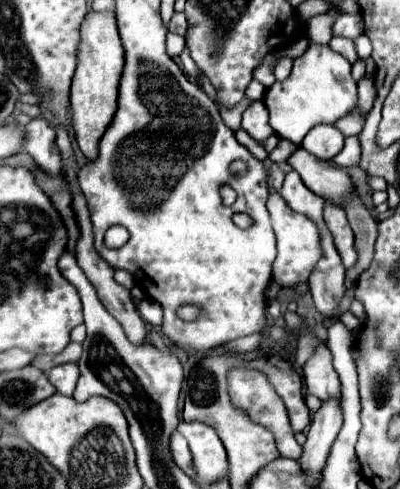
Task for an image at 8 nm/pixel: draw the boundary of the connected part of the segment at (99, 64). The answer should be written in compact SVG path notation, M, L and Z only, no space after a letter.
M89 11L81 21L81 41L77 45L77 67L71 81L73 129L81 153L93 161L97 143L117 109L117 83L123 71L123 47L111 11Z

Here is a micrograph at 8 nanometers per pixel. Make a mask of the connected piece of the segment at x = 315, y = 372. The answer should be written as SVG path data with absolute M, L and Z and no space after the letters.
M319 343L319 347L315 347L313 355L309 357L309 361L303 365L303 379L309 393L317 395L321 401L339 395L341 391L339 375L333 369L331 351L327 349L325 343Z

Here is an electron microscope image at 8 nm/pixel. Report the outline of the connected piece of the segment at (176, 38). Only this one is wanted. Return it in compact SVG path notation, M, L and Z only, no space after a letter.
M168 32L166 38L166 49L170 57L179 56L185 48L184 37Z

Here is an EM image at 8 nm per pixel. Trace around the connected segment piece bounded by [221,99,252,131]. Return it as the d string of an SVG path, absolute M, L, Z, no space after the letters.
M243 99L243 103L239 103L239 107L233 107L233 111L223 111L221 109L221 117L223 117L225 125L231 127L233 131L237 131L241 127L241 113L250 103L252 103L250 99Z

